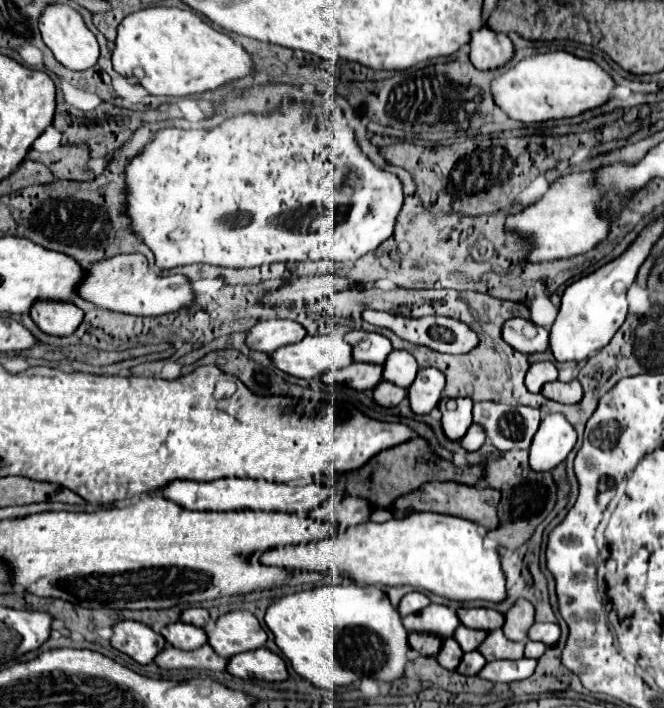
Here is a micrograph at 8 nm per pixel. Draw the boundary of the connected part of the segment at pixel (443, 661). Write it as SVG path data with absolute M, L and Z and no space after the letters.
M450 637L450 639L444 639L442 649L440 649L440 653L436 655L436 659L438 659L438 663L440 663L442 667L446 667L446 669L452 671L452 669L458 667L462 655L464 655L464 651L462 651L460 645L456 643L456 639Z

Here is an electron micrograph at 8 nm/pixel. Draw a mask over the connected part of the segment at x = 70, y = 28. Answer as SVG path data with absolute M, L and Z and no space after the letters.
M50 3L44 9L44 15L40 15L40 23L38 23L40 35L46 43L46 47L54 53L54 57L68 69L72 71L84 71L88 67L92 67L98 61L100 49L98 49L98 41L94 37L94 33L86 27L82 15L72 9L66 3Z

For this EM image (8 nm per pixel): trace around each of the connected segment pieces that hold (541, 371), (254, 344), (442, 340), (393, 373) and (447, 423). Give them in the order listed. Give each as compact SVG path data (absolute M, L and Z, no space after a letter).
M550 361L532 363L526 373L526 387L532 393L540 393L544 383L556 381L556 379L558 379L558 369L554 367L554 363L550 363Z
M268 319L268 321L256 323L250 329L246 337L246 345L256 351L272 353L278 347L298 343L304 337L306 337L306 329L300 323L290 319Z
M366 309L362 313L362 317L364 317L364 321L368 321L368 323L372 323L376 327L394 331L398 337L402 337L402 339L406 339L410 343L424 345L424 347L430 347L430 349L440 351L440 353L454 353L454 355L456 353L468 353L478 345L476 333L466 323L460 323L458 319L452 319L452 317L432 315L432 317L414 319L414 317L402 317L402 315L392 315L392 313L384 313L384 311L372 311L372 309Z
M392 351L384 363L384 379L398 387L410 387L418 373L418 363L408 351Z
M460 397L456 399L456 409L448 409L448 403L452 399L442 399L440 401L440 411L442 411L442 427L444 427L444 433L458 441L466 435L468 427L472 425L472 399L468 397Z

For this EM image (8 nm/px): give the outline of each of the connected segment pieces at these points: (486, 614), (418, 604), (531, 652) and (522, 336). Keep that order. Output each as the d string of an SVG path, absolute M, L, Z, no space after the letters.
M458 609L458 619L462 625L470 627L470 629L482 629L482 631L492 631L504 625L504 615L496 613L494 609Z
M414 591L414 593L408 593L408 595L404 595L404 597L402 597L398 611L400 611L400 615L402 615L402 617L406 617L406 615L410 615L410 613L422 611L422 609L424 609L424 607L428 607L428 605L430 605L430 599L428 599L424 593Z
M528 641L524 655L526 655L526 657L532 657L532 659L540 659L540 655L544 655L544 651L546 651L546 645L544 645L544 643Z
M508 319L502 327L504 341L520 353L532 355L540 351L548 351L548 331L530 319Z

